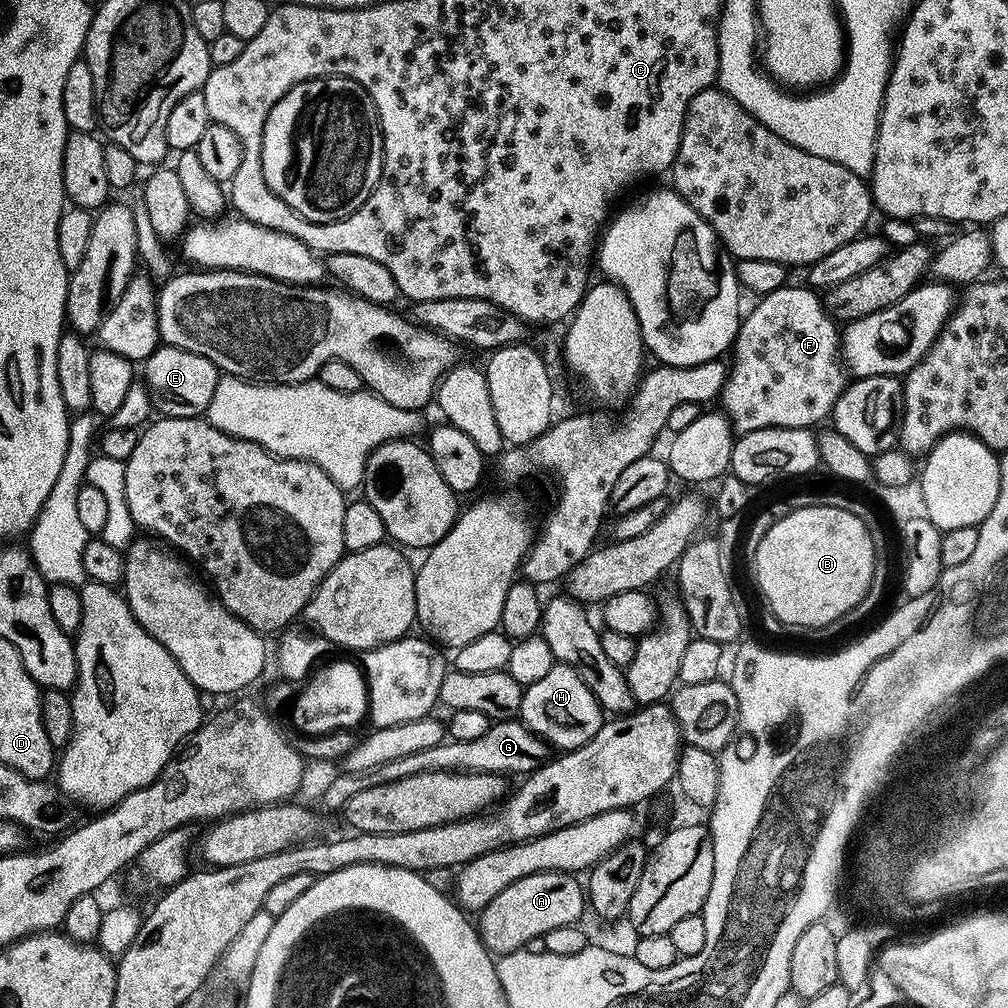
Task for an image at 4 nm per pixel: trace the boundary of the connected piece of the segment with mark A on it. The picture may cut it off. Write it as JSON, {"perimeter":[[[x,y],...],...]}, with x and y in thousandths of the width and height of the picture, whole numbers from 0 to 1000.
{"perimeter":[[[535,865],[514,871],[494,891],[490,891],[475,906],[474,924],[480,939],[489,946],[514,944],[527,930],[541,929],[554,919],[572,916],[581,905],[581,881],[565,865]]]}

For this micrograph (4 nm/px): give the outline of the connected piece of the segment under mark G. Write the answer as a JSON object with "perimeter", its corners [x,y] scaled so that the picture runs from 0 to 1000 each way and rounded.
{"perimeter":[[[515,713],[491,715],[485,719],[482,728],[477,732],[468,734],[444,734],[433,738],[425,744],[415,745],[401,752],[391,753],[380,757],[365,766],[337,766],[321,786],[318,799],[327,804],[336,805],[340,803],[347,791],[356,785],[365,784],[370,780],[386,778],[389,775],[398,774],[408,768],[435,765],[475,765],[490,766],[493,768],[526,768],[541,755],[546,748],[545,739],[537,735],[531,727],[525,725]]]}

